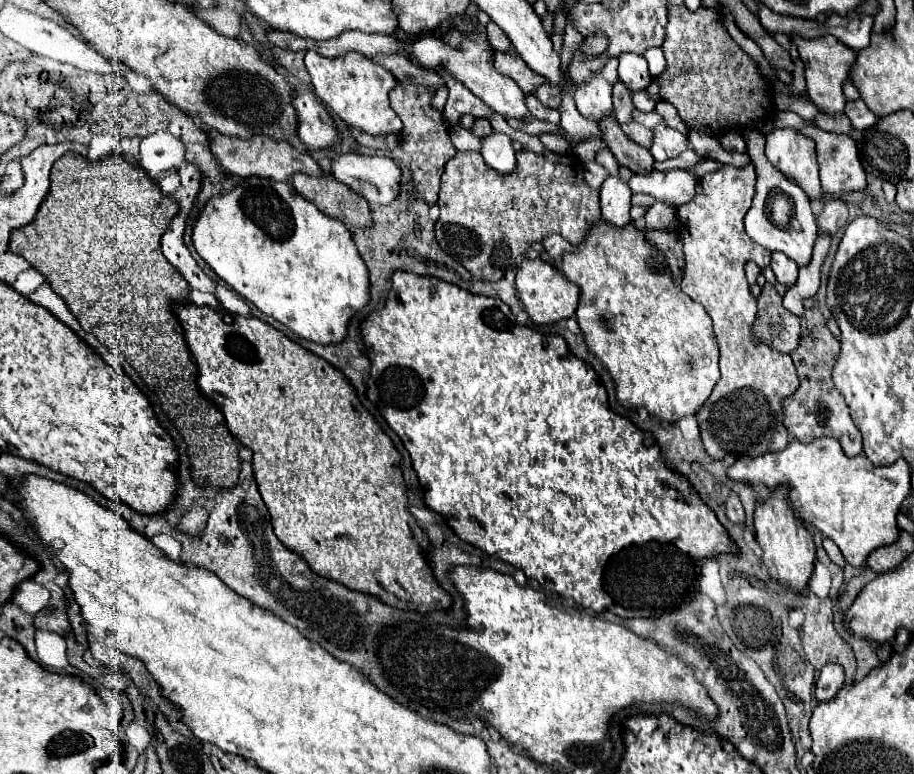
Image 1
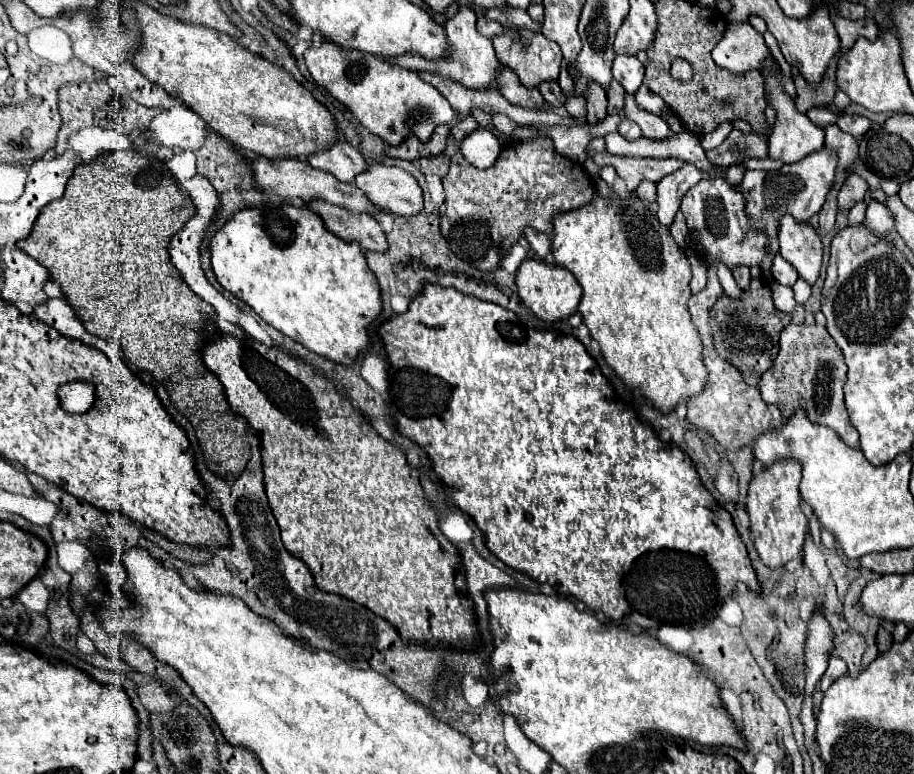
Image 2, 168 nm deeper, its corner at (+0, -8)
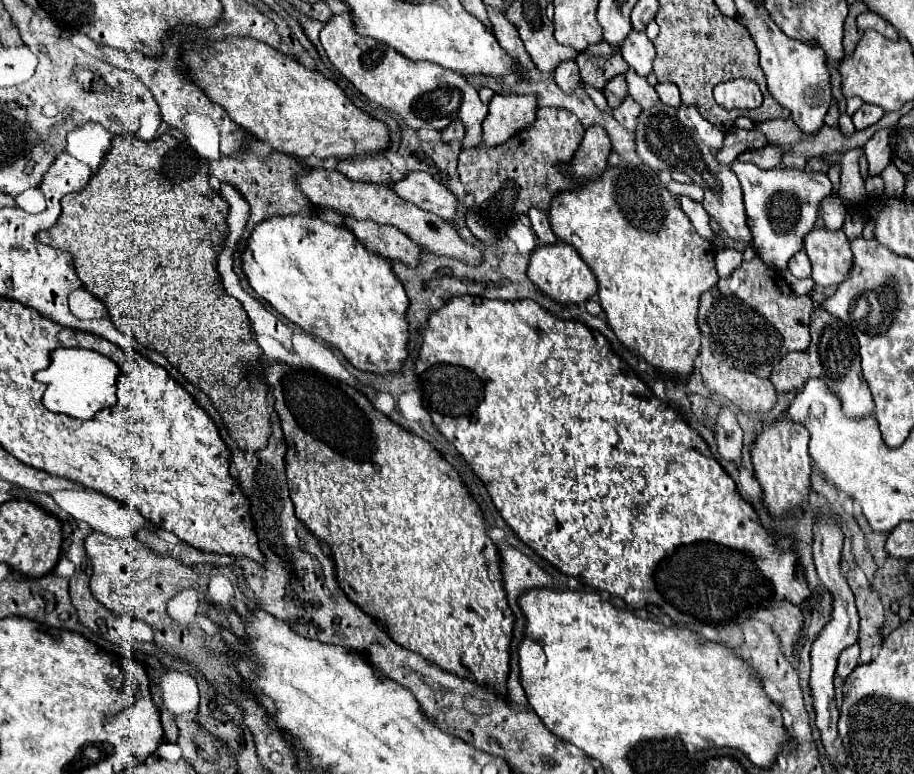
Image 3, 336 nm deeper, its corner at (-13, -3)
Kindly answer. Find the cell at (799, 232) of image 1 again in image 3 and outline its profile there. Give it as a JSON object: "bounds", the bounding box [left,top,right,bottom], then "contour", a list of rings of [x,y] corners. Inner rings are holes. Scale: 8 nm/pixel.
{"bounds":[804,229,852,285],"contour":[[[812,229],[804,237],[804,249],[810,257],[812,279],[816,285],[840,285],[846,279],[852,267],[852,251],[842,229],[836,233],[828,229]]]}

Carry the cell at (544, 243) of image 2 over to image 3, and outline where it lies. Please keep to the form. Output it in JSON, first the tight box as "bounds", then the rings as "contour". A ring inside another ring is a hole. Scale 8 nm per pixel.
{"bounds":[528,207,558,245],"contour":[[[532,207],[532,209],[528,211],[528,219],[530,219],[530,223],[532,223],[532,231],[536,233],[536,237],[538,237],[542,243],[546,243],[546,245],[554,245],[554,243],[558,241],[556,235],[552,233],[548,215],[546,215],[544,211]]]}

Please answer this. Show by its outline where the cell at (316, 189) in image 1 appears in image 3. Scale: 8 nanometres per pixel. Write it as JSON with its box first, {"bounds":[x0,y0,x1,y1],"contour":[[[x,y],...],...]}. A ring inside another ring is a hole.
{"bounds":[344,215,420,265],"contour":[[[344,215],[344,223],[352,233],[374,253],[380,253],[388,261],[402,261],[406,265],[416,265],[420,247],[400,233],[396,227],[380,225],[374,221],[358,221]]]}

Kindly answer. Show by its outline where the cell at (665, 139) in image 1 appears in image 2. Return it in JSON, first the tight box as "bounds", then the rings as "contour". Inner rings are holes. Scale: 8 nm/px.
{"bounds":[623,94,671,140],"contour":[[[633,94],[625,96],[623,112],[625,112],[627,118],[631,118],[633,122],[639,124],[639,128],[643,130],[643,136],[647,136],[651,140],[665,140],[665,138],[669,138],[671,130],[665,124],[665,120],[661,120],[661,116],[657,116],[657,114],[651,114],[651,112],[639,108]]]}

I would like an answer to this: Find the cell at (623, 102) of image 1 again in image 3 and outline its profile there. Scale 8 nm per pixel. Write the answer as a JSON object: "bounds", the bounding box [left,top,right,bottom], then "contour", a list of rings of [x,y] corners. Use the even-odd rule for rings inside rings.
{"bounds":[604,75,628,109],"contour":[[[618,75],[614,77],[612,81],[608,81],[606,89],[604,89],[604,95],[608,99],[608,103],[616,109],[622,105],[624,97],[628,97],[628,83],[626,83],[626,77],[624,75]]]}

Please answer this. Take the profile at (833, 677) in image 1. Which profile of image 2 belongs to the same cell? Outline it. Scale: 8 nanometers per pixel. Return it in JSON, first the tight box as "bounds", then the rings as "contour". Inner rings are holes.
{"bounds":[819,656,847,692],"contour":[[[833,656],[833,658],[829,658],[829,668],[827,668],[827,672],[823,674],[823,678],[821,678],[821,682],[819,682],[819,686],[821,686],[821,690],[825,692],[839,676],[843,676],[847,672],[847,664],[841,660],[841,658],[837,658],[837,656]]]}

